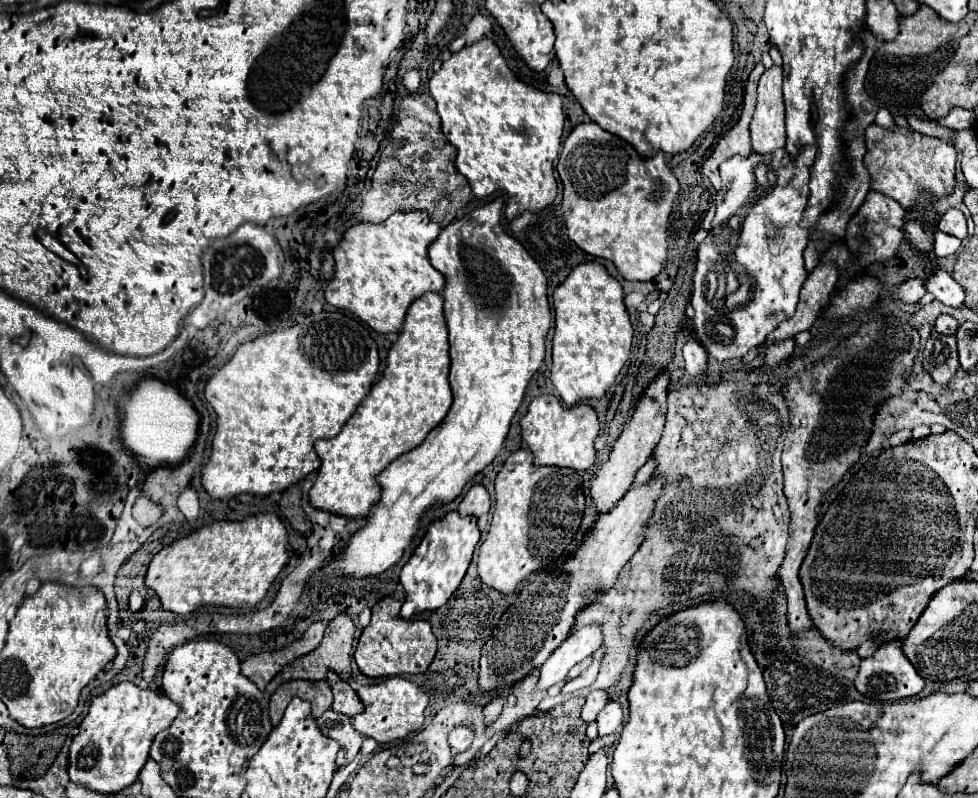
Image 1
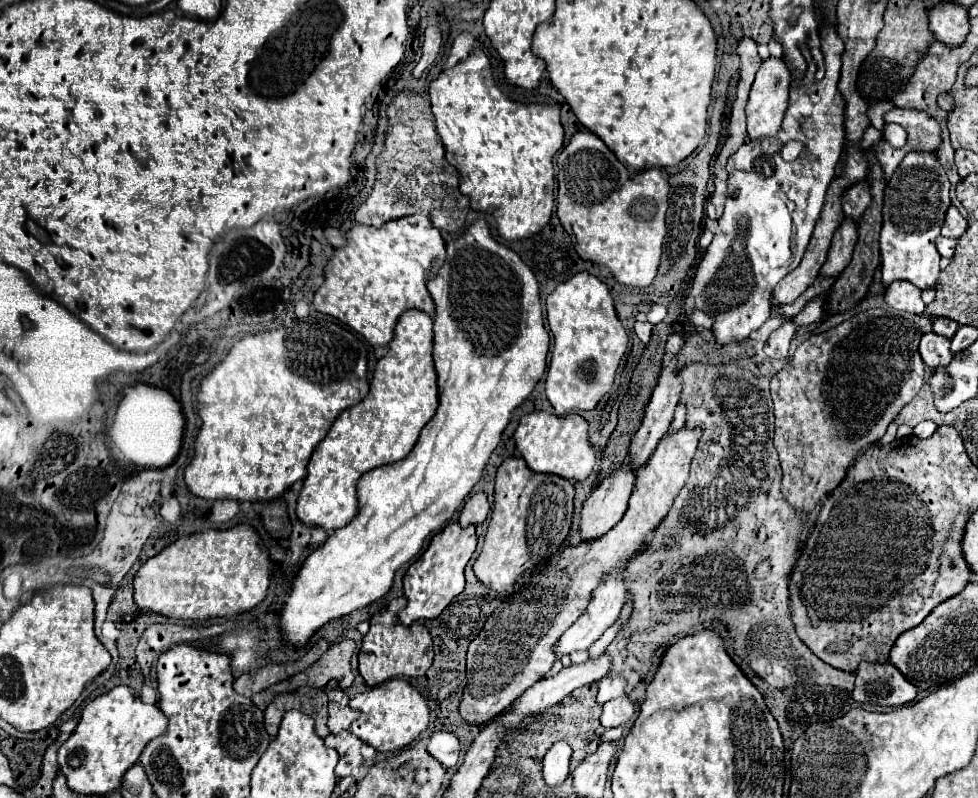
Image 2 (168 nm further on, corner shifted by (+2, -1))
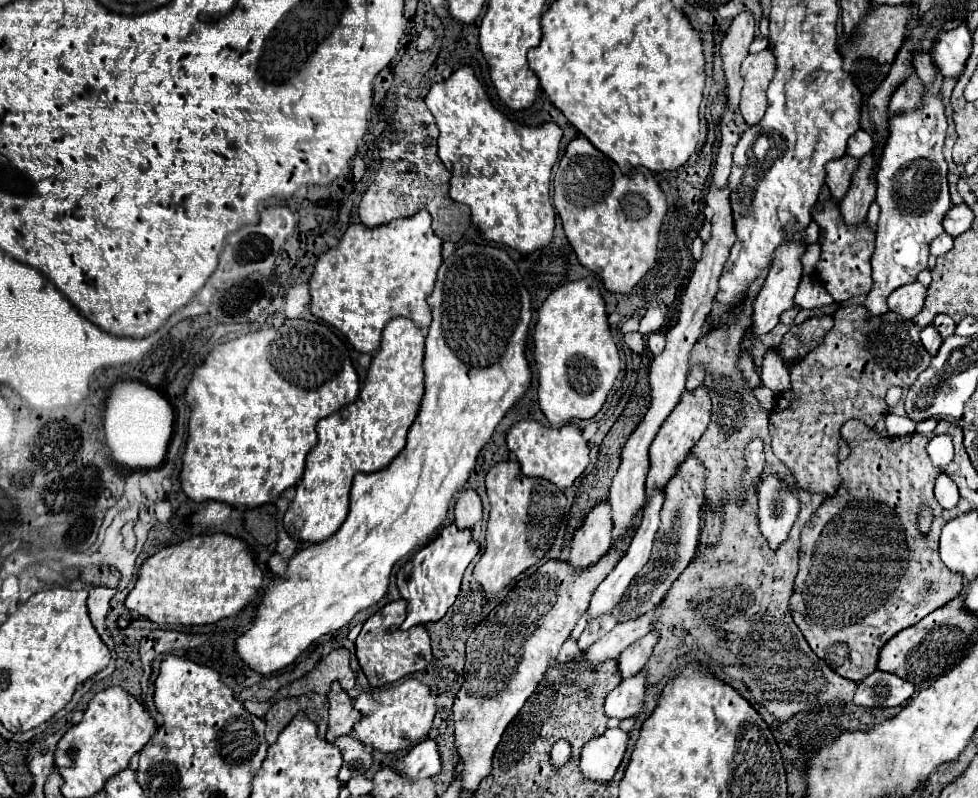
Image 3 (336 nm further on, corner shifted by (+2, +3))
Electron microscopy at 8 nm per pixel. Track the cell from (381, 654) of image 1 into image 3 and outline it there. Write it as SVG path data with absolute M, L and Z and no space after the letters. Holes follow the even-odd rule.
M403 599L387 603L383 609L379 609L375 615L371 615L365 621L365 625L355 641L355 647L357 647L355 655L359 659L359 665L365 673L365 677L369 679L369 683L373 687L383 687L405 675L423 671L431 661L431 645L429 645L427 629L423 625L415 625L409 631L399 629L403 619L406 618L406 608L407 602Z

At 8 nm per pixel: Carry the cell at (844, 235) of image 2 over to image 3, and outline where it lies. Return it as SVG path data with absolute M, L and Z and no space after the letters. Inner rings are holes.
M867 153L859 161L859 171L855 173L855 179L847 191L847 195L841 199L841 215L847 227L861 225L867 217L869 205L875 201L875 179L873 179L873 169L875 169L875 157L873 153Z

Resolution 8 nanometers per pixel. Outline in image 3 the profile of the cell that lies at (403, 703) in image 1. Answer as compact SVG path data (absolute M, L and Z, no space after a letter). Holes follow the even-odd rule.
M403 679L381 689L373 689L371 693L361 693L353 705L363 713L361 721L357 721L353 727L355 735L365 745L383 753L395 753L417 745L431 729L431 721L437 711L427 685L417 679Z

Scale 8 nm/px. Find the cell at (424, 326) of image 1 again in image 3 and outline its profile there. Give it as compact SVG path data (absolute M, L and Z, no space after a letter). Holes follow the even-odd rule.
M395 317L391 319L383 329L383 341L379 351L375 353L375 359L369 365L367 381L361 387L359 401L335 411L333 415L321 419L317 423L319 443L315 449L307 455L305 475L297 485L297 499L291 501L287 513L285 513L285 525L291 527L291 521L295 517L303 519L303 527L299 529L299 539L305 543L319 543L323 539L329 539L347 517L349 511L349 489L353 483L355 473L373 473L383 467L387 467L405 447L409 427L413 425L419 407L421 397L425 393L425 373L423 373L423 353L425 353L425 337L427 331L421 327L415 327L411 319Z

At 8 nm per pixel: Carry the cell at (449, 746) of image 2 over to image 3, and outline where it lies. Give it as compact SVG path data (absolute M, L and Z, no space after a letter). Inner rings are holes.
M435 739L417 743L405 757L393 761L393 767L411 779L433 777L441 771L441 753Z

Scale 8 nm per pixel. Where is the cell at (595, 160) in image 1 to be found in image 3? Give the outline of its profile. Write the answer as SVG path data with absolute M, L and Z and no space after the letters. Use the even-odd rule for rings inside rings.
M579 135L567 145L553 185L553 203L579 263L595 271L609 291L629 293L655 263L659 231L667 213L665 193L655 175L645 167L639 175L623 175L617 163Z

